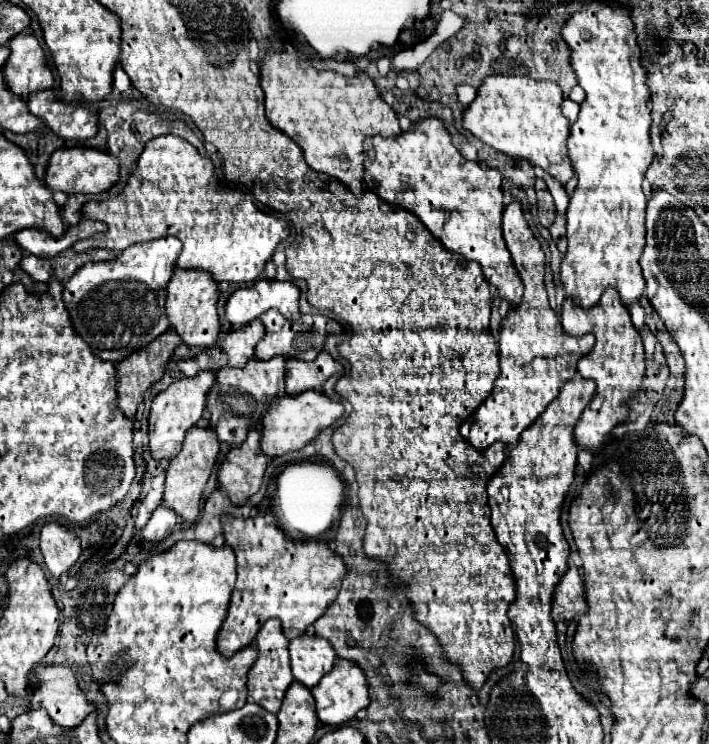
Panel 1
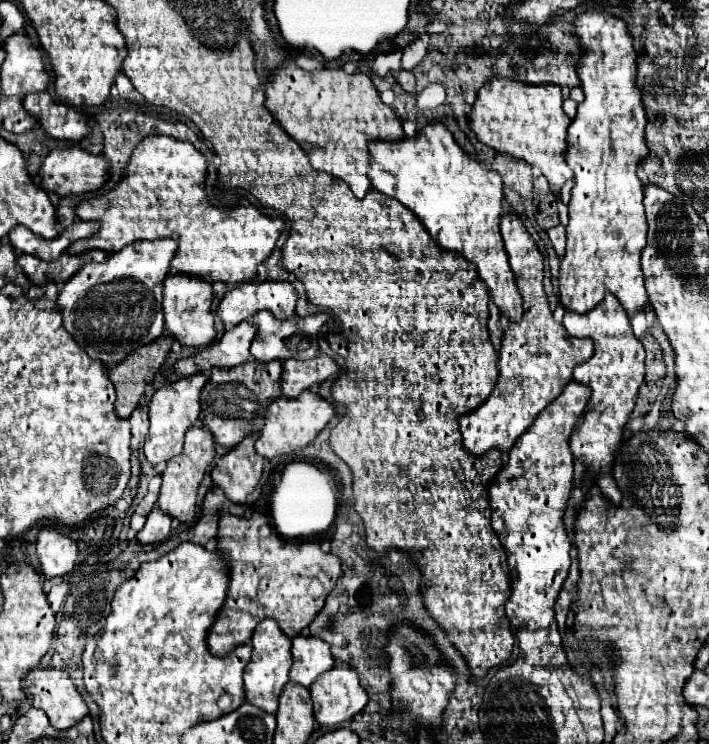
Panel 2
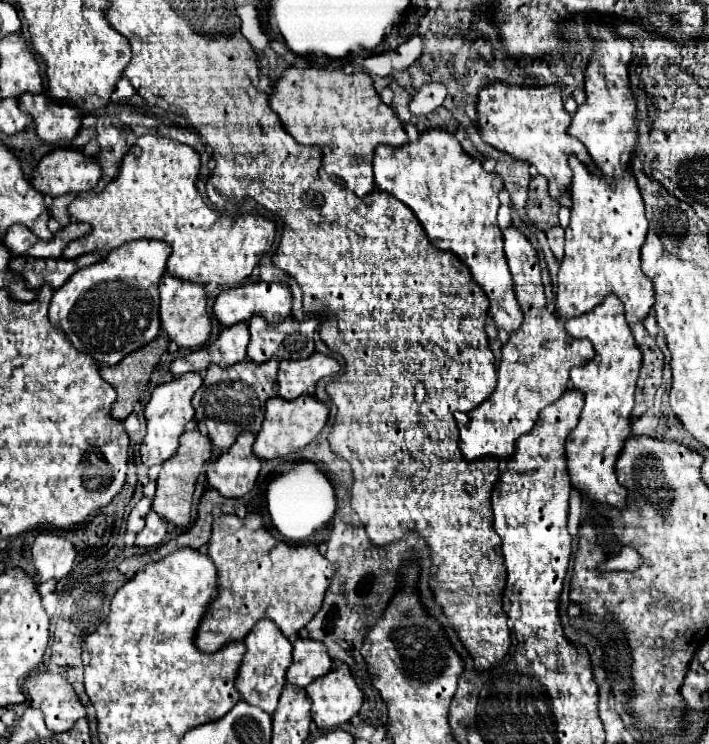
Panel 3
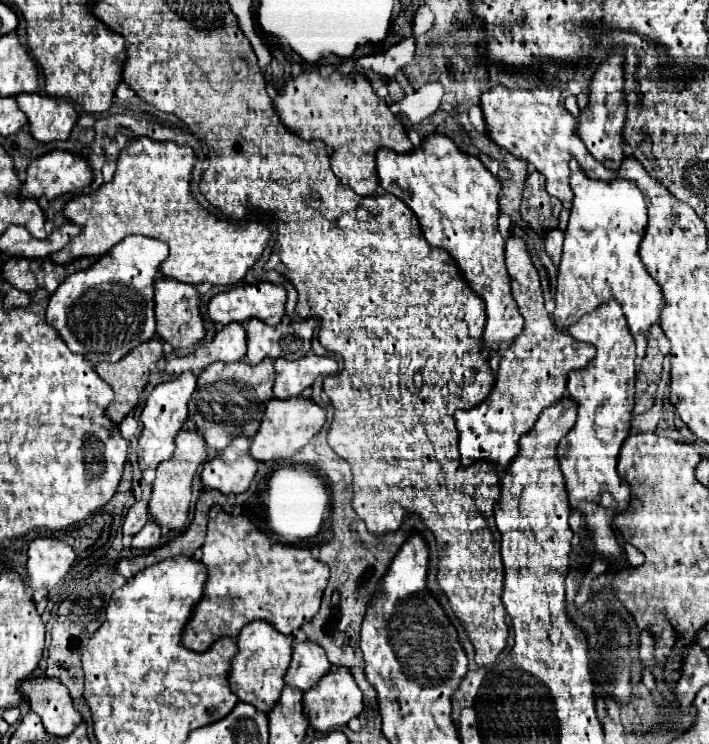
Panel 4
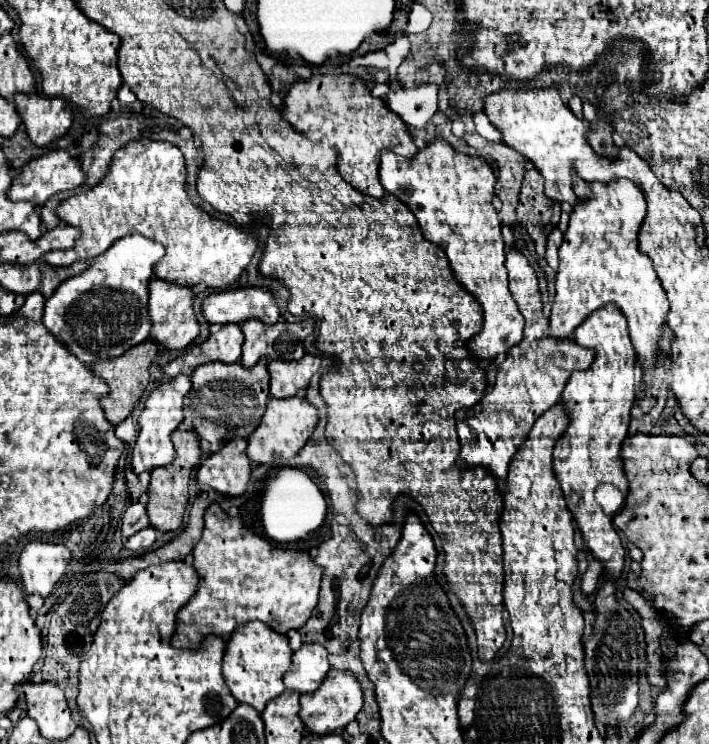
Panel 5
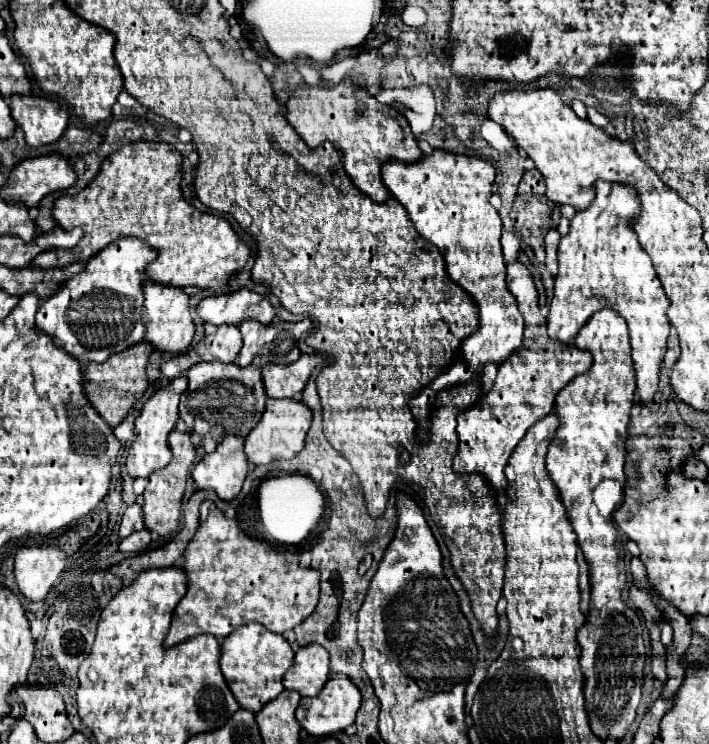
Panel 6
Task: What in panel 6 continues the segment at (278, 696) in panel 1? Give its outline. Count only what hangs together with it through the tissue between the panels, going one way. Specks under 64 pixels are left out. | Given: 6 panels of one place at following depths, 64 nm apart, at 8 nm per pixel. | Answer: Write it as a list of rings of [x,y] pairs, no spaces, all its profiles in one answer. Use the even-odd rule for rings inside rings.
[[[250,622],[224,638],[220,668],[238,704],[246,710],[258,712],[266,702],[274,700],[284,690],[282,676],[292,666],[292,658],[294,652],[282,634],[272,634],[268,628]]]

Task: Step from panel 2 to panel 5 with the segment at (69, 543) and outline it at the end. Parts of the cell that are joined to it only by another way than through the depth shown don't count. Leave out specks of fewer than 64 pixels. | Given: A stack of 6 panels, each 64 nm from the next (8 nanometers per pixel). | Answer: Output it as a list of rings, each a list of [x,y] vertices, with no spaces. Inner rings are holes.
[[[30,542],[20,556],[22,588],[28,594],[38,592],[48,596],[54,584],[64,576],[70,560],[70,550],[64,544]]]

